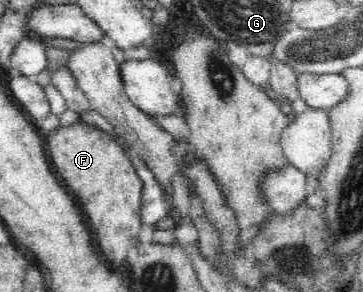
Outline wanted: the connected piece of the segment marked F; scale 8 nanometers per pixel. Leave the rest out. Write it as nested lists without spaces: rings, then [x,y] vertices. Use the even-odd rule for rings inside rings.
[[[82,122],[60,128],[47,137],[47,155],[58,176],[74,191],[87,221],[94,232],[94,242],[112,264],[125,264],[127,254],[136,246],[136,236],[143,225],[139,220],[143,183],[134,169],[133,160],[110,133],[86,126]]]

